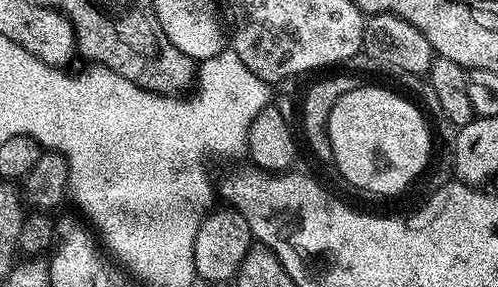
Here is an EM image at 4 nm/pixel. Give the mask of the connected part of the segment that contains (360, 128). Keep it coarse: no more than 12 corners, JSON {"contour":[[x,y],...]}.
{"contour":[[385,88],[343,94],[332,163],[393,196],[429,164],[429,128]]}

